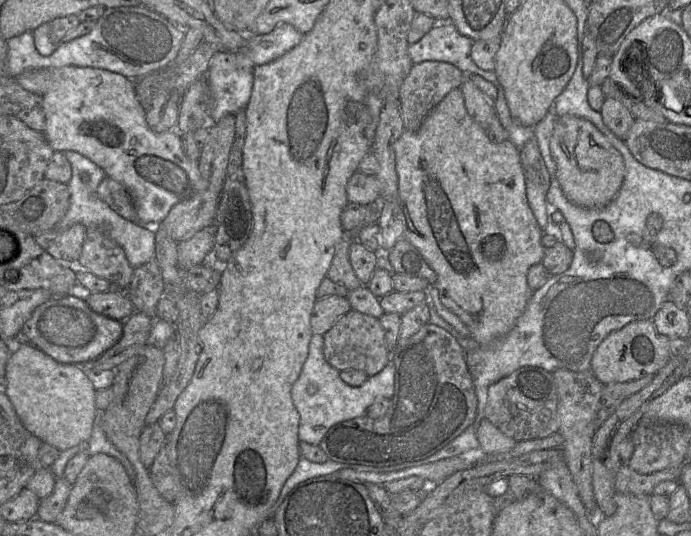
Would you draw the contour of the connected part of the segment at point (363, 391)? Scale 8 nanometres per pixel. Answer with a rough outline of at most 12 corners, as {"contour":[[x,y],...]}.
{"contour":[[312,335],[291,389],[299,440],[318,445],[332,426],[392,398],[391,359],[361,386],[346,384]]}

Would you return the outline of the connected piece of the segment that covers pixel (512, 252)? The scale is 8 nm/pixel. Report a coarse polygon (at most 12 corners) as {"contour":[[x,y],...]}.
{"contour":[[454,88],[394,145],[403,238],[487,344],[544,247]]}

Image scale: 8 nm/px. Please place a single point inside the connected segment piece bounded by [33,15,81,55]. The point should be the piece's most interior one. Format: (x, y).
(48, 36)

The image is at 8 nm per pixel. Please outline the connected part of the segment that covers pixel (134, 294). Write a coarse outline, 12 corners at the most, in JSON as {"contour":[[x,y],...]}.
{"contour":[[156,260],[134,268],[125,290],[136,311],[157,318],[166,292]]}

